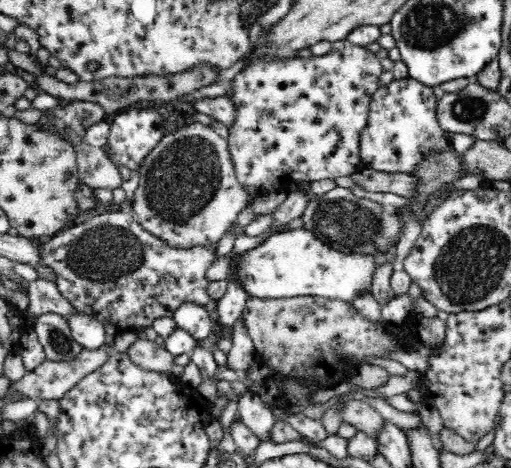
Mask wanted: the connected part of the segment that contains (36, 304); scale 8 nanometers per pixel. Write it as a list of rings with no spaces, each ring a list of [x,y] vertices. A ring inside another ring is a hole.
[[[37,279],[27,282],[29,305],[28,309],[20,315],[21,321],[33,324],[33,317],[39,317],[43,313],[57,313],[63,317],[76,313],[76,307],[71,304],[59,292],[55,282],[45,279]]]

